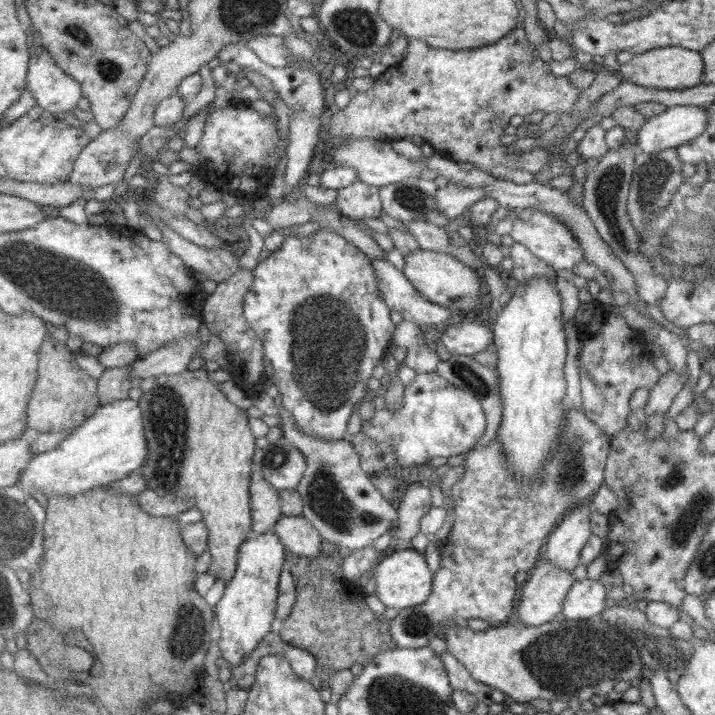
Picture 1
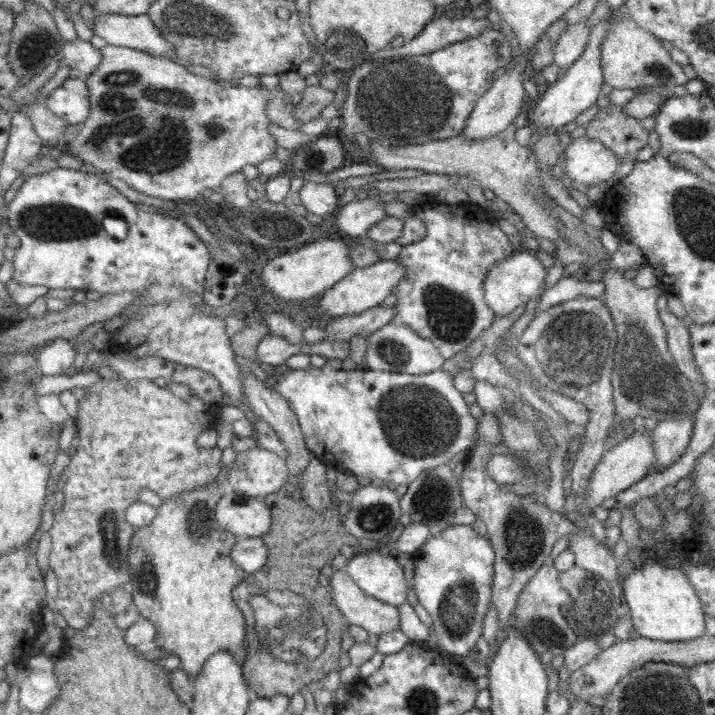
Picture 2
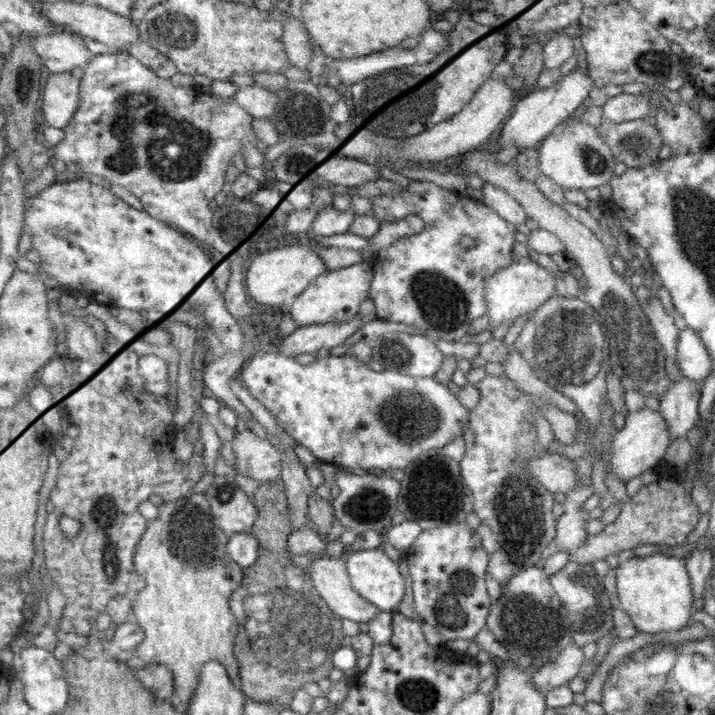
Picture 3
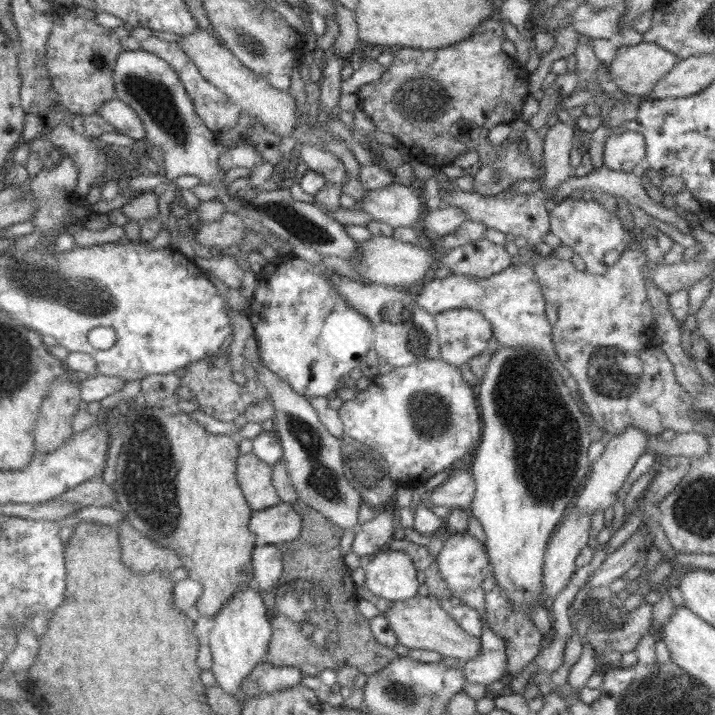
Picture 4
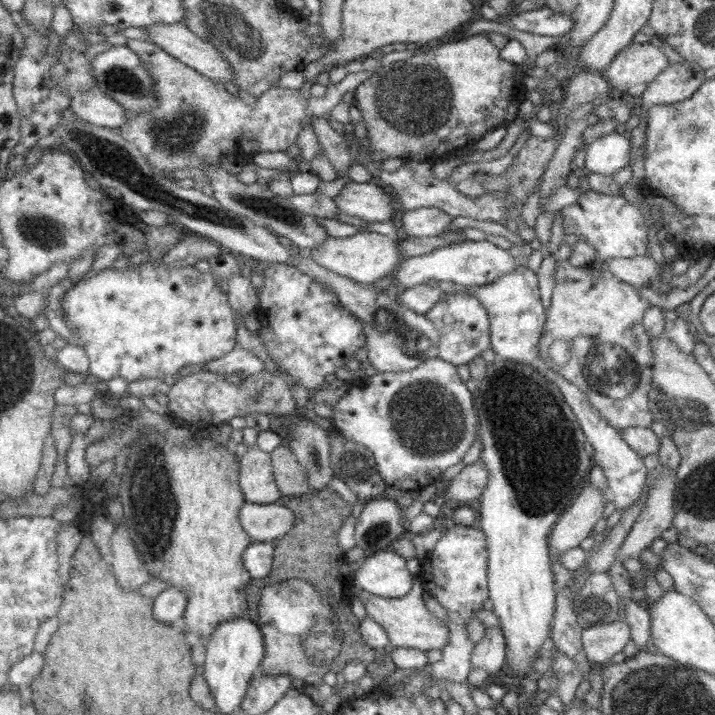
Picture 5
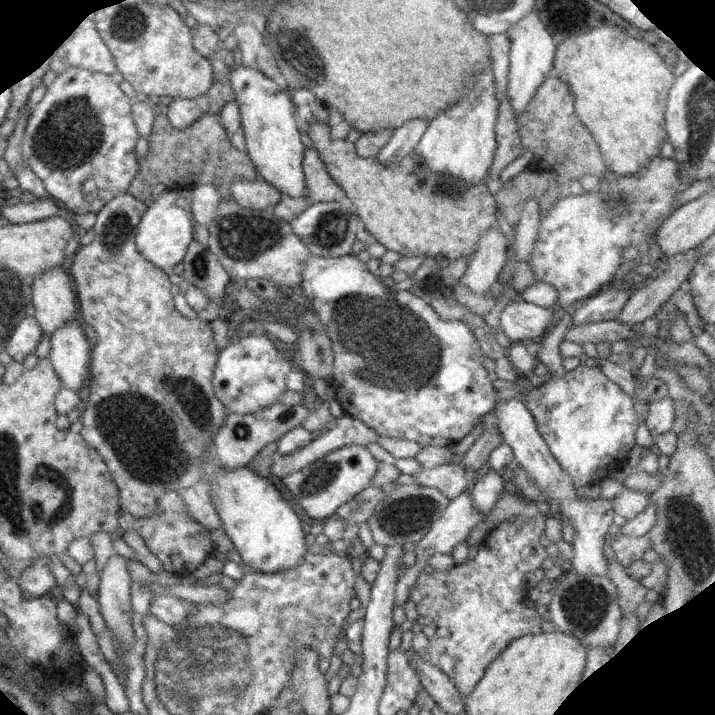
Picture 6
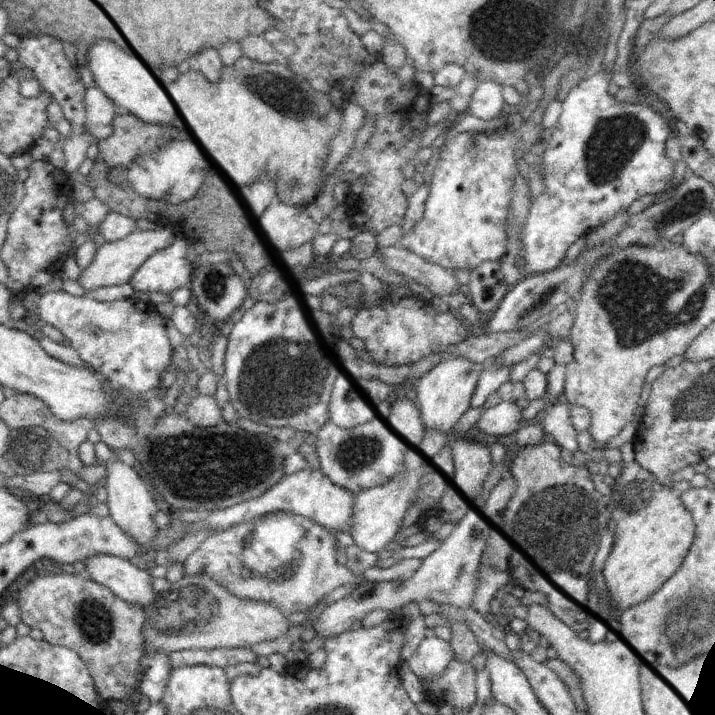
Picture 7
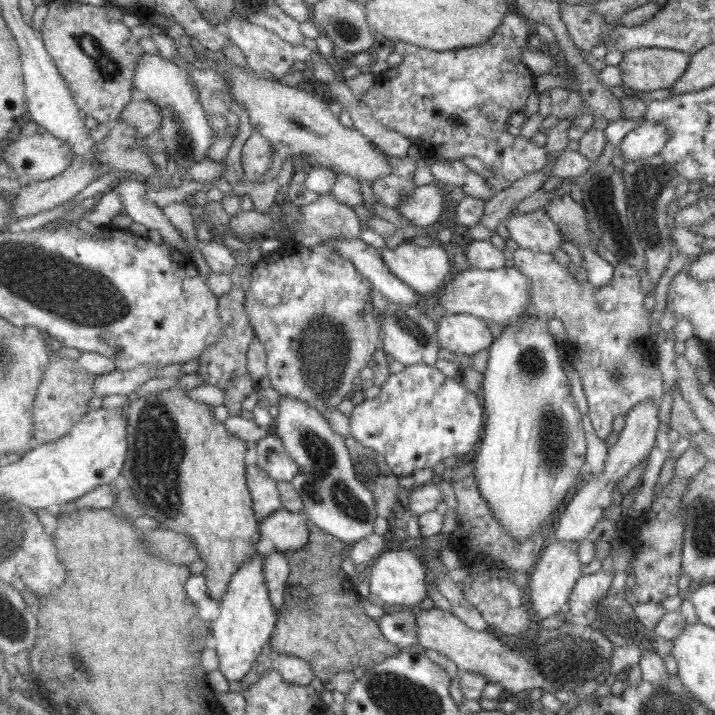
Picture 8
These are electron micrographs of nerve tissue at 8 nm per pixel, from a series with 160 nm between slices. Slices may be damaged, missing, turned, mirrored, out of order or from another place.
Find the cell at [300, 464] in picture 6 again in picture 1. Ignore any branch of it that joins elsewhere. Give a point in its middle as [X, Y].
[406, 303]

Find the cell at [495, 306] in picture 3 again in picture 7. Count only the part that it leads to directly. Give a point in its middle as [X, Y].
[378, 514]

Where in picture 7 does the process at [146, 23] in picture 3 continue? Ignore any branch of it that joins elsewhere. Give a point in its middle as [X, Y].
[690, 407]

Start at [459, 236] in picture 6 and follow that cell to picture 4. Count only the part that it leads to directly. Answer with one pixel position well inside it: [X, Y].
[177, 485]

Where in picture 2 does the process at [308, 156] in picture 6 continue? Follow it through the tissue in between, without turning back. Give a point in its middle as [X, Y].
[256, 473]

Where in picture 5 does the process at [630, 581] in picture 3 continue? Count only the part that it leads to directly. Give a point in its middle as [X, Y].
[679, 630]

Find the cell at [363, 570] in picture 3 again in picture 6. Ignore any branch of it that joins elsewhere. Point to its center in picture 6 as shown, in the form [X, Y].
[163, 233]

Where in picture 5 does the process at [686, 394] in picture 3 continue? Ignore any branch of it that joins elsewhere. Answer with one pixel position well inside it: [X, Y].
[658, 515]

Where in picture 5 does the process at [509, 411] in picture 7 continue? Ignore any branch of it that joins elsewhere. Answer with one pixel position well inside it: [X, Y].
[364, 199]

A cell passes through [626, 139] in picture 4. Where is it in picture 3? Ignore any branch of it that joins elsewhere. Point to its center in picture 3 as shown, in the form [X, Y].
[574, 156]

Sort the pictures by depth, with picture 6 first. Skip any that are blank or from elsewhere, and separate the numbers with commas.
6, 1, 8, 4, 5, 7, 2, 3

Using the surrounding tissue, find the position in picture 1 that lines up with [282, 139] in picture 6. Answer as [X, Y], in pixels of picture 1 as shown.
[256, 565]

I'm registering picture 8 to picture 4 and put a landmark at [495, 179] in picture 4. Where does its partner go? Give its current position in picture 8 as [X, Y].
[495, 179]

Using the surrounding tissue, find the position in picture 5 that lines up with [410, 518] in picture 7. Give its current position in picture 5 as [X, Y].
[487, 242]

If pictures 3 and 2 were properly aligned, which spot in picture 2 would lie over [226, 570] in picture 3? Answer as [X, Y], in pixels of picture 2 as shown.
[229, 574]

